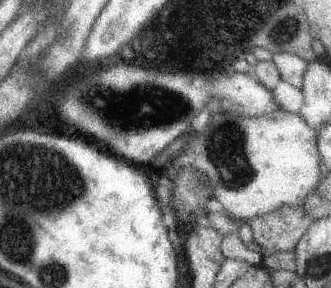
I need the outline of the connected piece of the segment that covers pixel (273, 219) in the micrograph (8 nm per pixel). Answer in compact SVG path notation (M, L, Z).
M283 205L248 220L252 247L262 258L279 251L293 251L301 235L314 221L301 207Z

